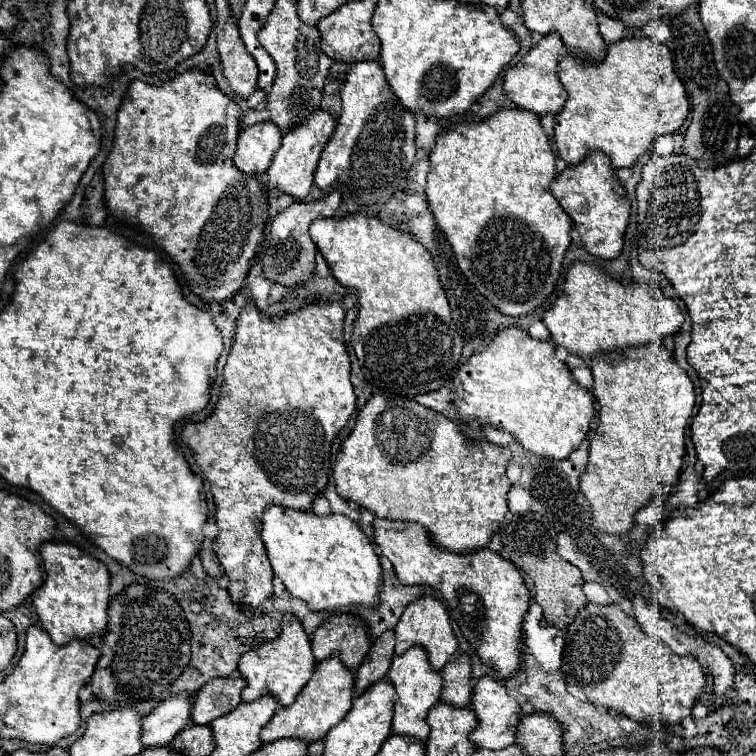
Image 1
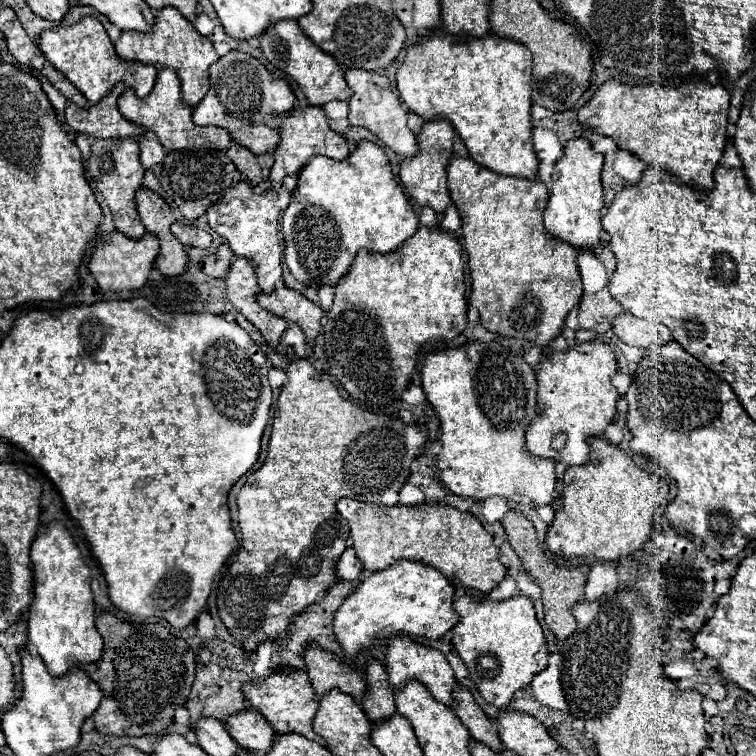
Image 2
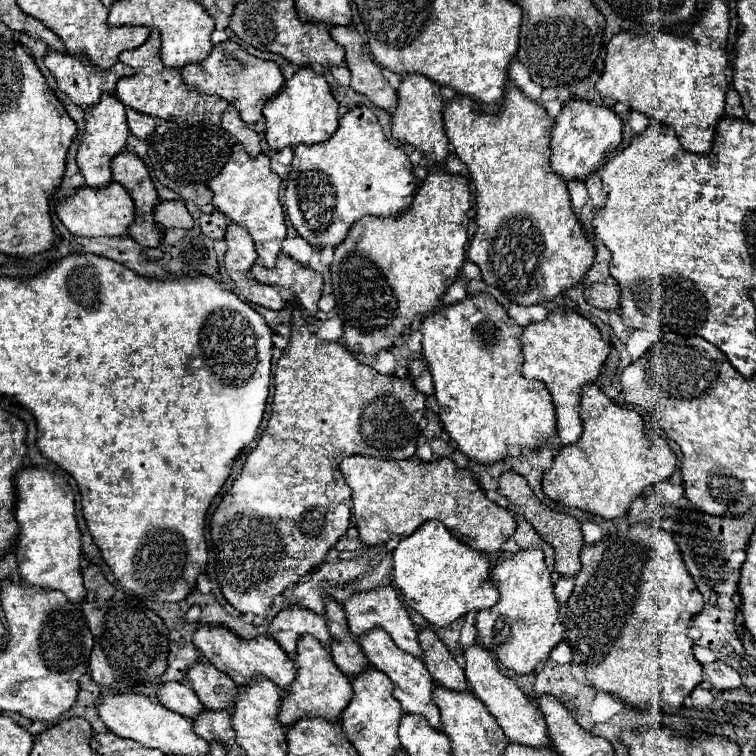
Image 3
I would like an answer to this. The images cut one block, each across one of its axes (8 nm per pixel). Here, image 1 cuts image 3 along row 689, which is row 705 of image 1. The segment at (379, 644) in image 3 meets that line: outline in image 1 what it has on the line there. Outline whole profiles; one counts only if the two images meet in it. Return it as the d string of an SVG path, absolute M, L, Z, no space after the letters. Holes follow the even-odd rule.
M412 648L402 656L396 656L386 678L394 686L398 694L398 702L394 704L394 718L392 718L392 734L416 738L418 742L426 742L428 738L428 724L426 724L426 714L428 710L440 700L440 690L442 690L442 674L434 672L432 666L428 666L428 658L424 654L424 648Z

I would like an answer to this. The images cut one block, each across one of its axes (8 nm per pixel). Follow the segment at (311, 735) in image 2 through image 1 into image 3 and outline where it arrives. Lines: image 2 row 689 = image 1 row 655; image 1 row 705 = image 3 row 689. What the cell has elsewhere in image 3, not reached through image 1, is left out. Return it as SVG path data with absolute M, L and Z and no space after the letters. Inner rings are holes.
M200 626L194 634L194 644L198 650L204 652L204 656L222 672L230 674L236 684L248 686L256 680L256 676L264 676L272 680L280 690L288 692L290 684L296 678L296 666L294 660L270 638L266 636L256 636L252 640L244 640L236 634L232 634L228 628L218 628L218 626Z

